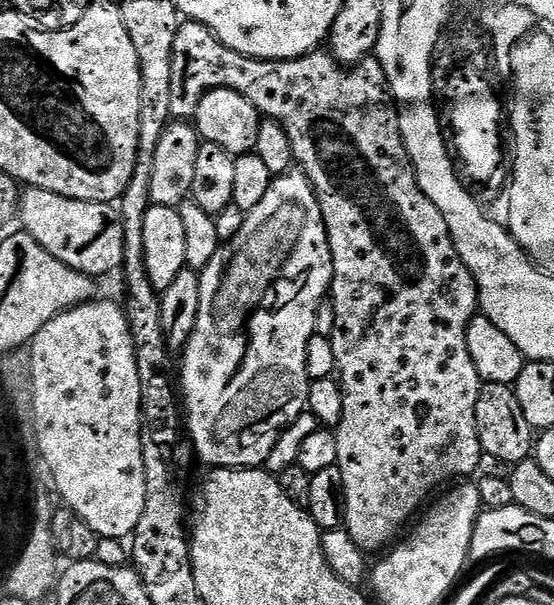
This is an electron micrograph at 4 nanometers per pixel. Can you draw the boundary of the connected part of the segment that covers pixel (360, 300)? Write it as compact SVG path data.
M184 20L174 38L174 54L170 62L170 74L172 75L170 78L170 114L177 121L184 122L195 117L198 102L206 93L210 90L225 88L242 94L242 98L246 98L260 111L261 117L278 122L278 126L282 126L282 130L286 130L286 138L290 138L293 161L298 165L299 171L306 174L306 178L318 198L318 206L322 210L322 218L326 226L330 254L332 255L330 301L332 300L332 312L336 315L332 320L332 360L336 363L337 370L340 371L338 383L344 392L342 418L334 429L338 438L336 467L342 474L342 486L344 487L344 523L342 527L345 532L350 534L350 538L354 538L354 542L358 542L358 546L366 554L372 554L379 548L385 547L384 549L387 549L401 535L401 533L399 534L400 527L420 507L423 509L429 503L428 495L431 492L437 491L436 493L439 493L445 486L463 481L465 478L472 478L472 475L475 477L481 471L479 468L482 453L478 442L476 403L482 381L478 370L474 370L474 362L470 358L470 350L466 346L466 330L470 326L473 316L478 312L476 283L454 246L450 226L446 226L446 218L442 218L442 210L438 210L438 206L434 206L434 202L430 202L430 198L426 198L419 182L416 181L416 171L412 160L408 157L408 151L400 133L400 114L396 111L396 102L392 99L392 93L388 91L386 74L382 70L379 60L375 58L363 60L360 64L354 64L347 68L345 65L339 64L332 57L331 51L328 50L317 50L293 60L255 60L230 50L211 30L193 20Z

